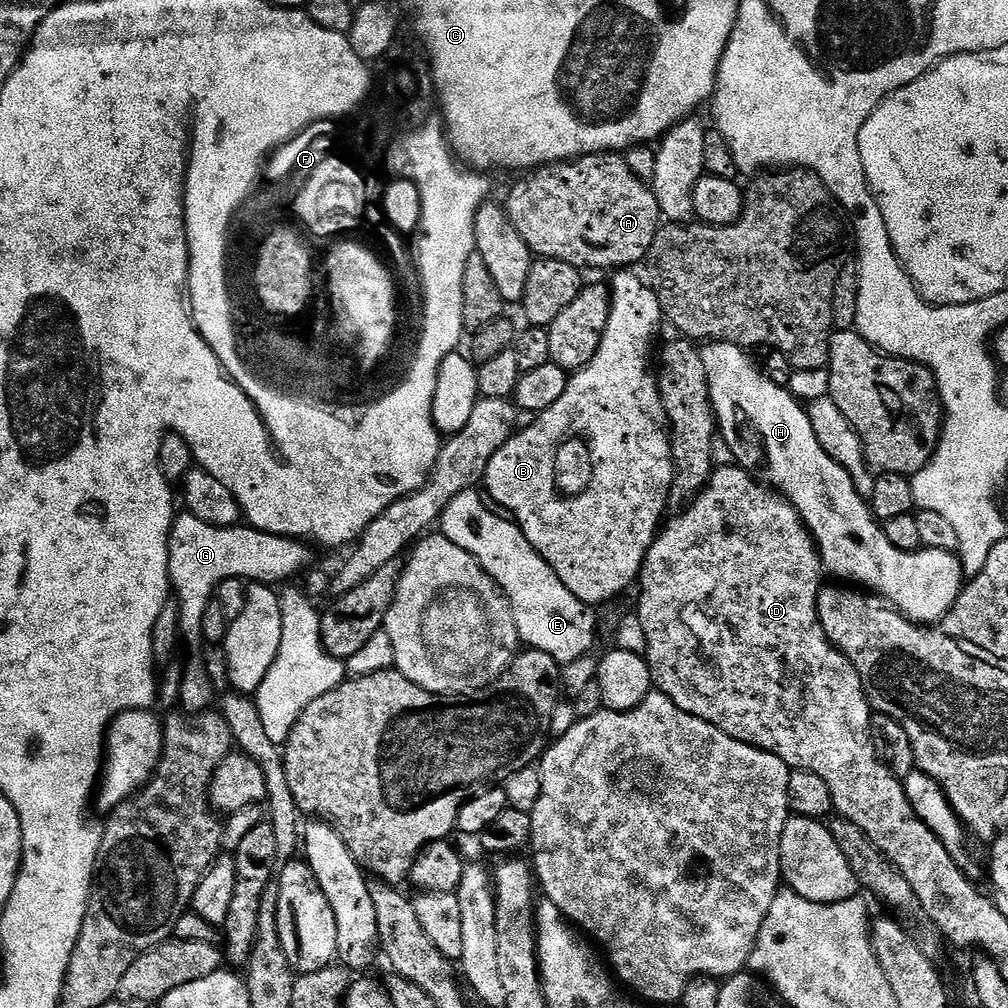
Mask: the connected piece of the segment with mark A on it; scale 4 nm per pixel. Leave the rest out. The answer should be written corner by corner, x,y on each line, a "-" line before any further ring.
597,154
594,156
578,156
571,162
561,162
550,164
539,169
538,174
532,174
529,180
520,180
508,192
508,202
506,201
507,213
512,222
517,226
519,234
528,244
529,249
537,257
550,260
561,260
567,264
572,264
581,270
588,268
612,268
611,270
628,270
636,264
652,248
652,243
656,240
656,231
660,228
662,213
660,203
656,200
656,193
652,191
647,183
644,184
632,173
630,165
624,161
625,157
620,154

